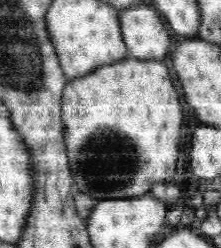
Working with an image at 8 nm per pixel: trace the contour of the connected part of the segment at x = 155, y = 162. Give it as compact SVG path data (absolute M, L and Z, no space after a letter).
M127 59L99 67L79 81L67 81L62 95L62 120L75 193L84 193L99 202L130 198L149 193L153 185L175 175L183 111L169 67L161 61Z

